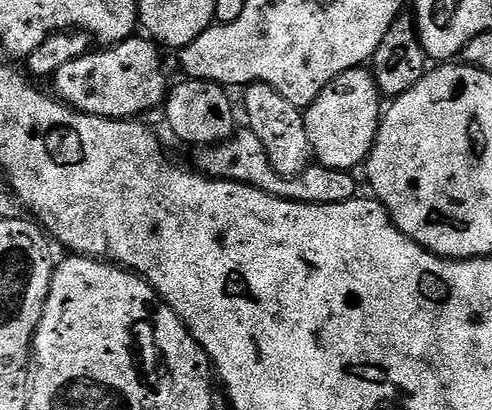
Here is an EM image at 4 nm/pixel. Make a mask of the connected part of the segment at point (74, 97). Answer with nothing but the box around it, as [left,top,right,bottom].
[50,35,170,121]

